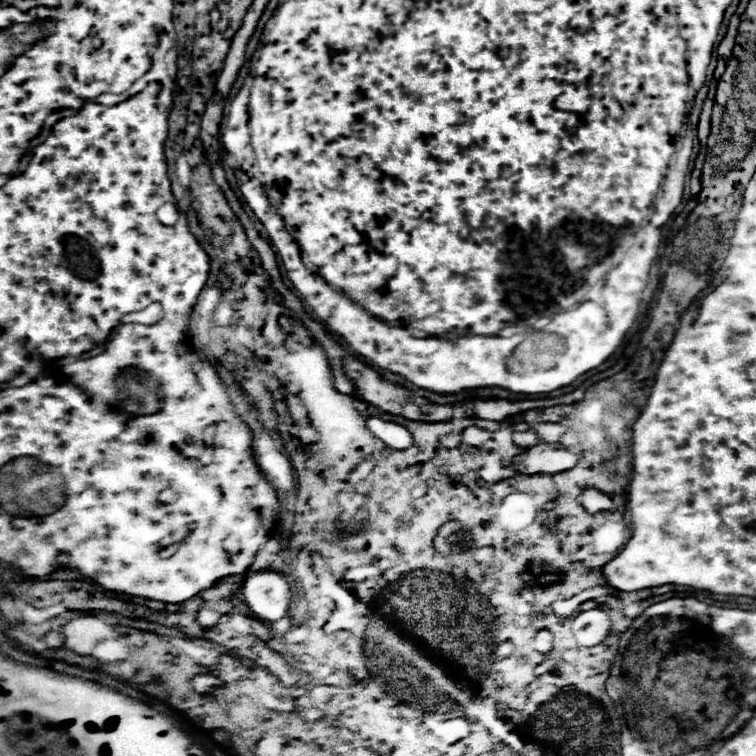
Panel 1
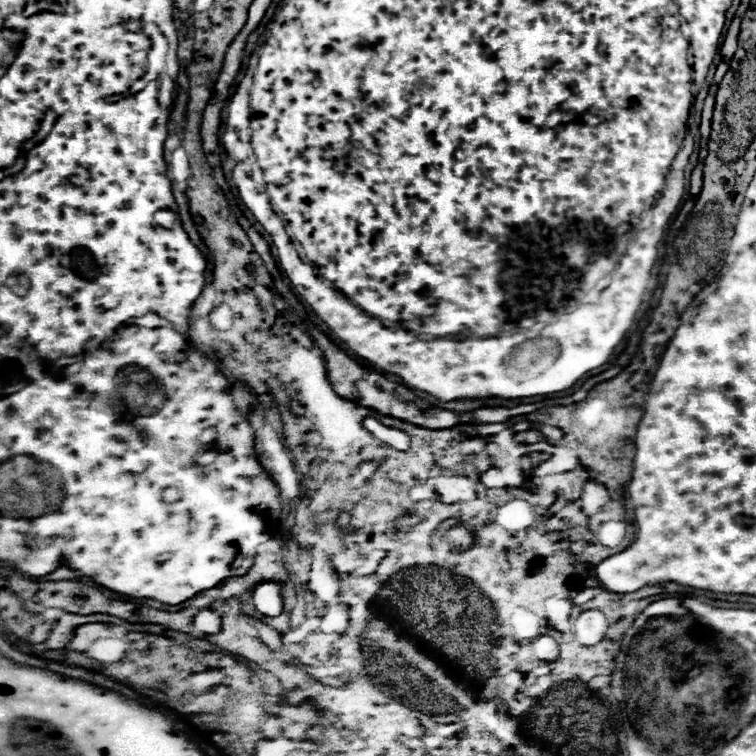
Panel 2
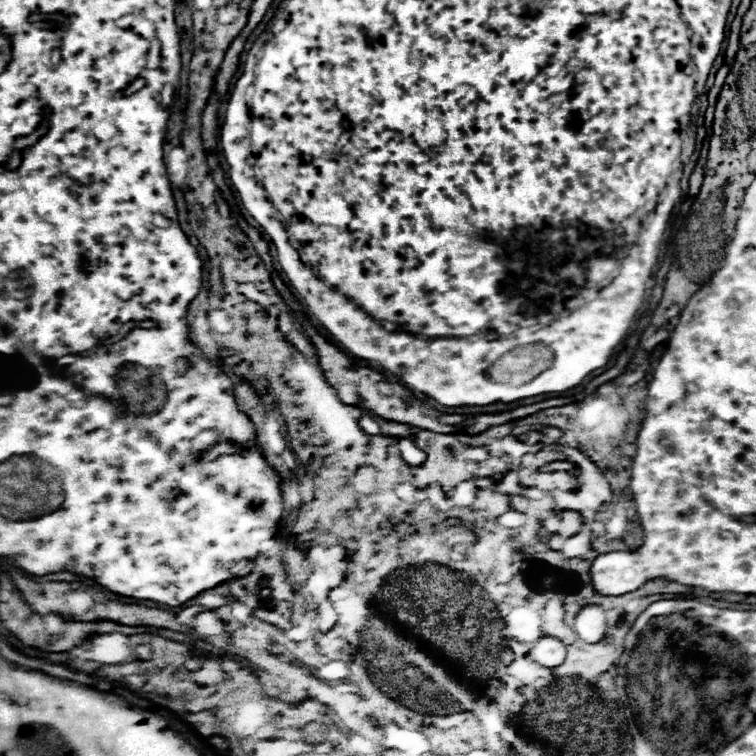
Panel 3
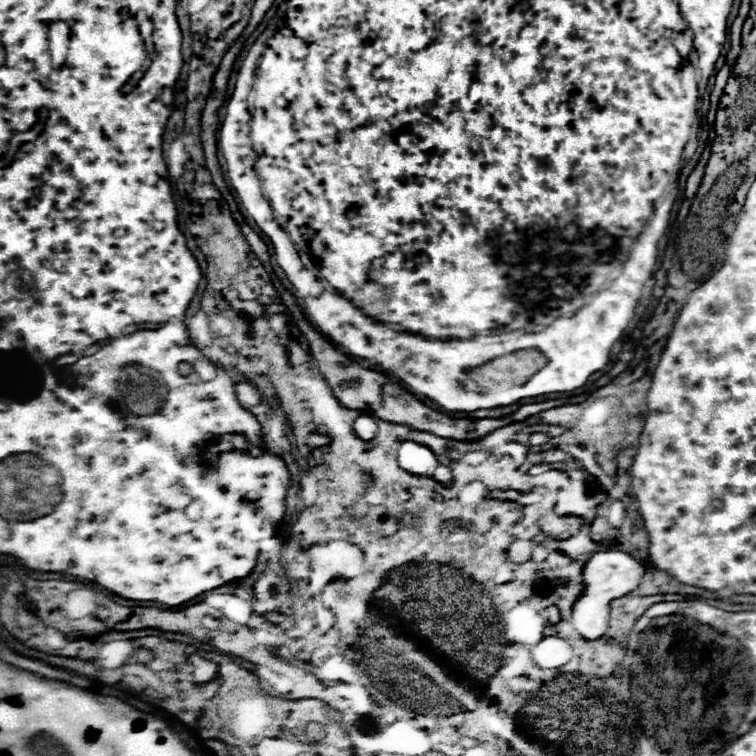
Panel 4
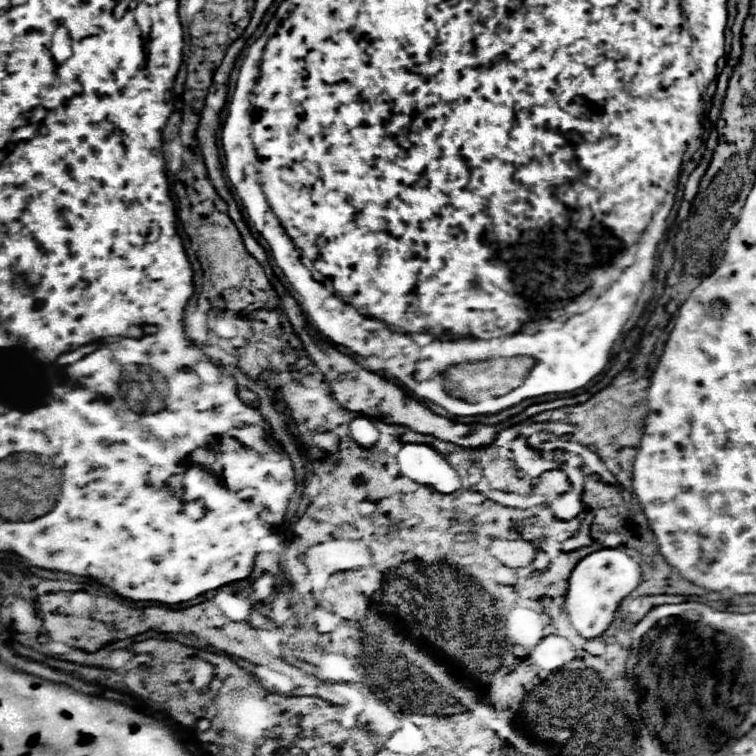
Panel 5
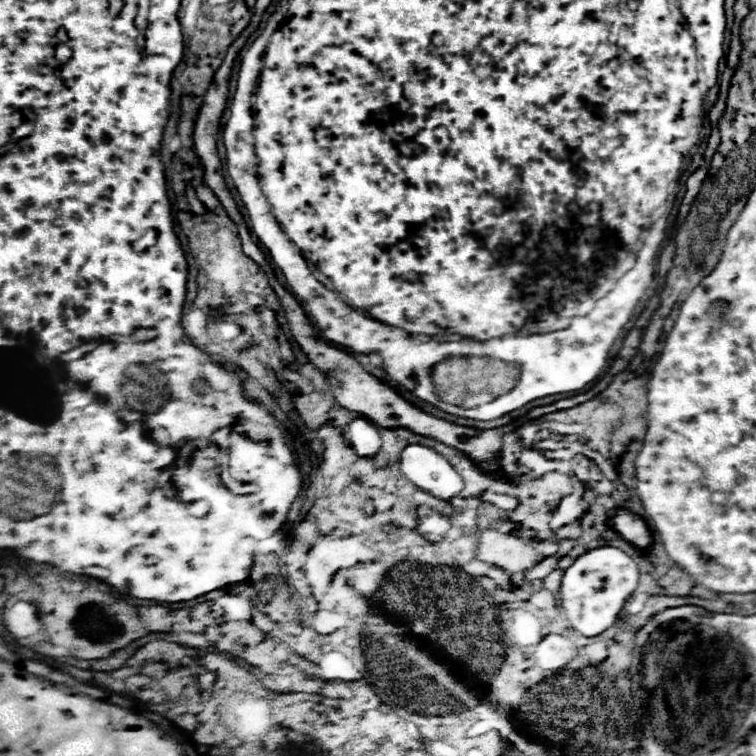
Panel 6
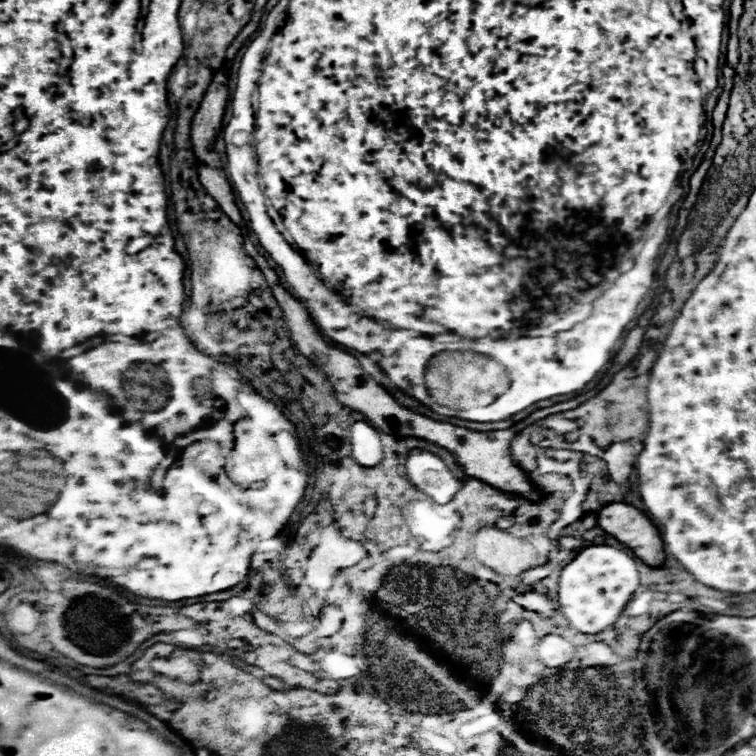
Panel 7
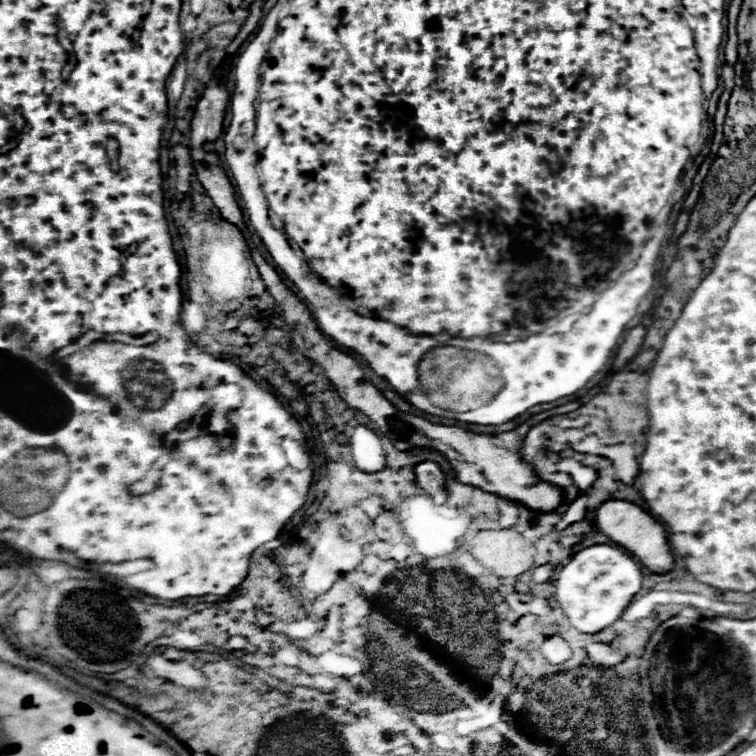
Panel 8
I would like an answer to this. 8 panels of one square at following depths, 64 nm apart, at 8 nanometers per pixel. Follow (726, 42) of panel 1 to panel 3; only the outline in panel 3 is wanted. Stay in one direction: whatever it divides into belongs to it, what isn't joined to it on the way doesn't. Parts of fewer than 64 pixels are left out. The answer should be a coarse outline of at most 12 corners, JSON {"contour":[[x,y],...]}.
{"contour":[[732,22],[726,60],[734,60],[738,52],[740,22]]}

